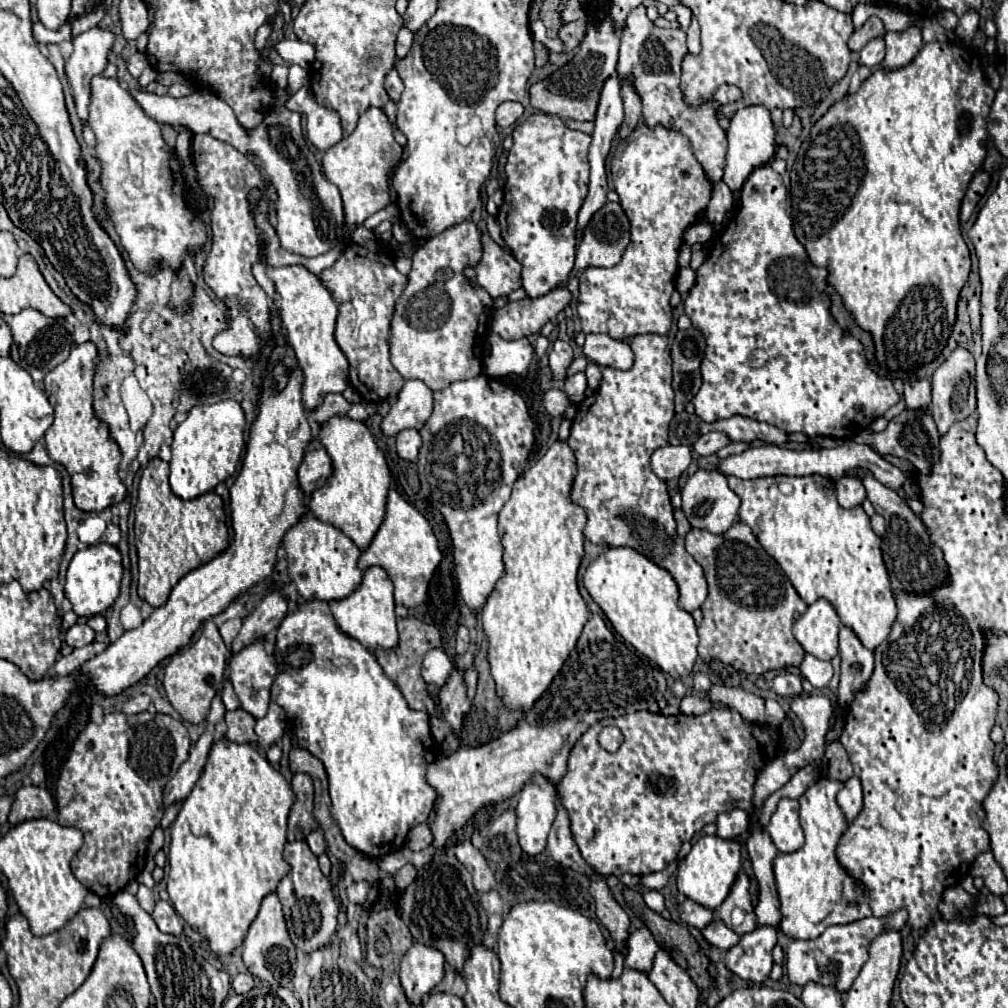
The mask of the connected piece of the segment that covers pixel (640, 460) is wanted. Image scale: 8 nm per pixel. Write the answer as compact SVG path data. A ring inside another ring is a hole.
M636 335L630 347L636 355L634 367L628 371L604 367L600 387L578 405L578 415L572 421L568 437L578 463L572 499L588 513L586 539L598 545L634 547L656 565L668 569L680 589L678 607L692 613L708 595L706 579L676 533L666 483L650 469L650 455L668 443L668 425L674 417L668 337ZM664 545L672 545L666 555Z

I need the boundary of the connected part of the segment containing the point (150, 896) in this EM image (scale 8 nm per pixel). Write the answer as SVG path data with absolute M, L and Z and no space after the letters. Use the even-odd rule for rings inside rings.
M140 883L140 887L138 887L138 892L136 893L136 899L140 901L140 907L142 907L146 913L152 913L152 909L154 909L154 905L156 905L156 895L154 895L152 889L148 889L146 885Z

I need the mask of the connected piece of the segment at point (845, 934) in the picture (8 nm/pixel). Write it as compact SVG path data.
M898 909L888 917L866 917L848 925L832 925L818 939L802 941L794 939L786 949L786 975L792 983L804 985L808 981L820 981L822 985L838 985L836 989L848 991L852 981L858 977L862 965L868 961L870 943L888 927L902 929L908 921L908 911Z

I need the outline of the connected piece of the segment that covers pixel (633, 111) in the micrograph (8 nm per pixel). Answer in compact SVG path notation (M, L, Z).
M624 77L624 85L622 85L622 101L624 101L624 121L620 125L618 135L624 139L632 133L632 129L638 125L640 115L642 115L642 99L636 93L634 87L634 79L632 77Z

